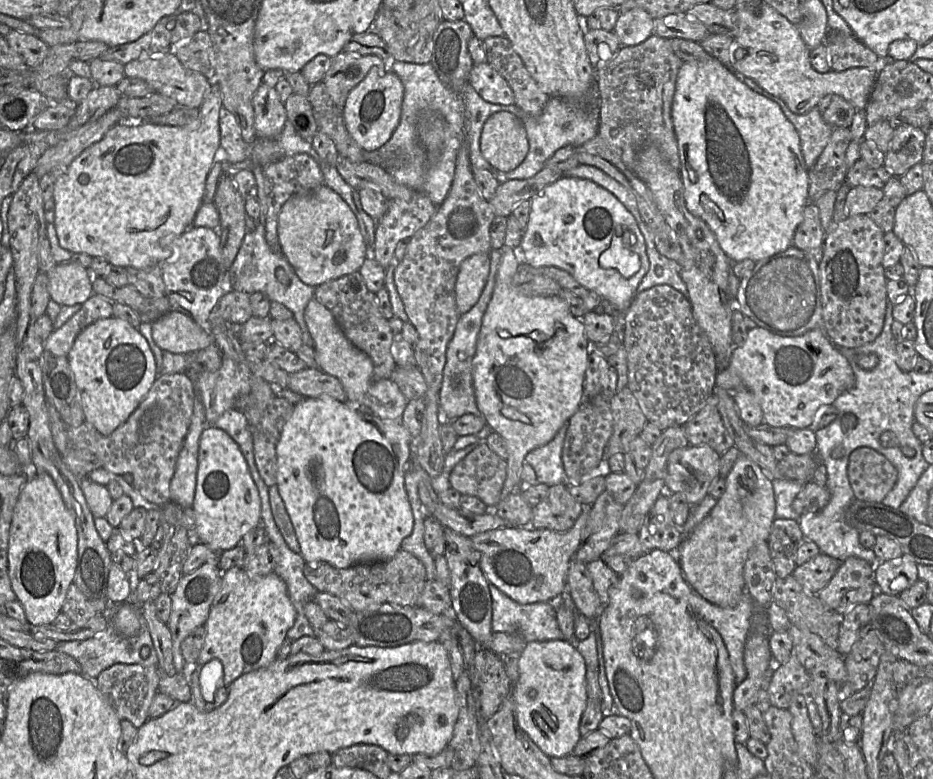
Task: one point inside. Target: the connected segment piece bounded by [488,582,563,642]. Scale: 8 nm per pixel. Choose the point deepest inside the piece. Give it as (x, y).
(534, 622)

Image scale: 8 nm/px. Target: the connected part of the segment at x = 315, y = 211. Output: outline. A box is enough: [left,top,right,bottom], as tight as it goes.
[278,185,366,287]

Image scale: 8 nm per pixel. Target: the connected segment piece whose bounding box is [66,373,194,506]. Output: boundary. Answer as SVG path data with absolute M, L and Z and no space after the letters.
M185 373L160 374L136 410L110 435L104 436L93 426L84 422L77 427L67 426L67 440L71 447L85 449L94 454L102 463L102 468L122 475L126 482L148 502L163 506L170 501L171 479L190 426L193 408L194 389L189 377Z

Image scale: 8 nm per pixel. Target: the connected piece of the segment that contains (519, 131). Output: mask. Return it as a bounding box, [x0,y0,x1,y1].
[481,111,529,173]

